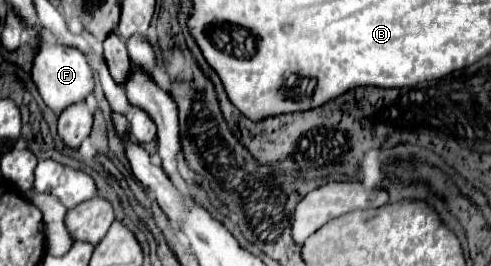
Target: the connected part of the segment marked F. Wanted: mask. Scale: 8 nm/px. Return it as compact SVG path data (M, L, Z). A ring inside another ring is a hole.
M42 36L42 38L44 40L42 40L40 50L36 54L36 62L34 62L34 68L32 68L32 78L34 78L34 84L36 84L38 94L44 100L44 104L52 112L60 114L64 108L68 108L72 104L78 104L78 102L84 102L94 92L94 74L92 74L92 70L90 70L82 52L78 52L74 48L60 46L60 44L54 44L46 36Z

